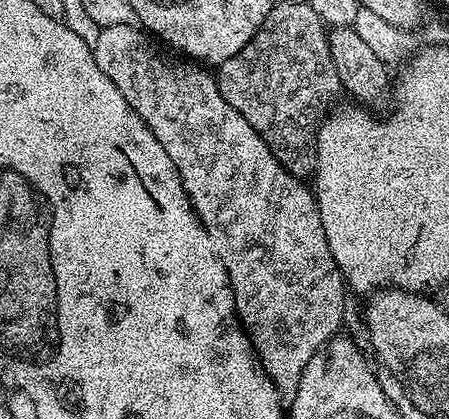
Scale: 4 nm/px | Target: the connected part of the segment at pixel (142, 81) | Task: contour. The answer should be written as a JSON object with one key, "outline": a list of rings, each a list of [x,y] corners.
{"outline":[[[134,23],[99,28],[97,34],[99,37],[93,40],[97,66],[101,66],[101,70],[109,78],[109,82],[113,82],[113,86],[117,86],[117,90],[121,90],[125,102],[129,102],[129,106],[143,119],[145,126],[149,126],[149,130],[153,130],[153,138],[157,138],[157,142],[161,142],[161,146],[165,146],[165,154],[169,154],[169,158],[173,160],[173,166],[179,171],[183,188],[191,199],[191,205],[195,207],[195,213],[199,215],[204,230],[209,234],[209,242],[213,246],[217,258],[225,266],[231,289],[235,295],[235,314],[239,317],[243,331],[250,338],[251,345],[255,348],[255,354],[263,364],[263,369],[267,371],[267,376],[275,383],[280,393],[294,393],[295,388],[301,382],[301,374],[309,366],[309,362],[316,359],[335,339],[337,333],[342,329],[339,327],[343,324],[345,281],[343,275],[335,267],[333,254],[329,250],[329,242],[325,242],[325,226],[321,226],[321,210],[315,201],[314,191],[308,185],[306,188],[303,185],[306,183],[300,177],[285,170],[285,166],[281,166],[281,162],[275,157],[273,150],[269,150],[265,138],[261,138],[261,134],[257,134],[257,130],[253,130],[253,126],[249,126],[249,122],[245,122],[245,118],[241,118],[241,114],[237,110],[233,110],[233,106],[229,106],[229,102],[225,102],[219,89],[218,79],[212,73],[210,76],[207,73],[210,71],[206,67],[164,50],[142,27],[136,26]]]}

